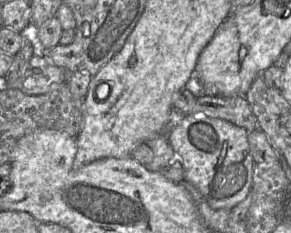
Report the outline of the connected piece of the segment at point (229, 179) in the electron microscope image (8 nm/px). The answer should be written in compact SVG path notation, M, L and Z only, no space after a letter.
M204 114L185 115L167 140L181 161L184 181L201 193L210 208L232 210L250 193L255 163L244 128Z

